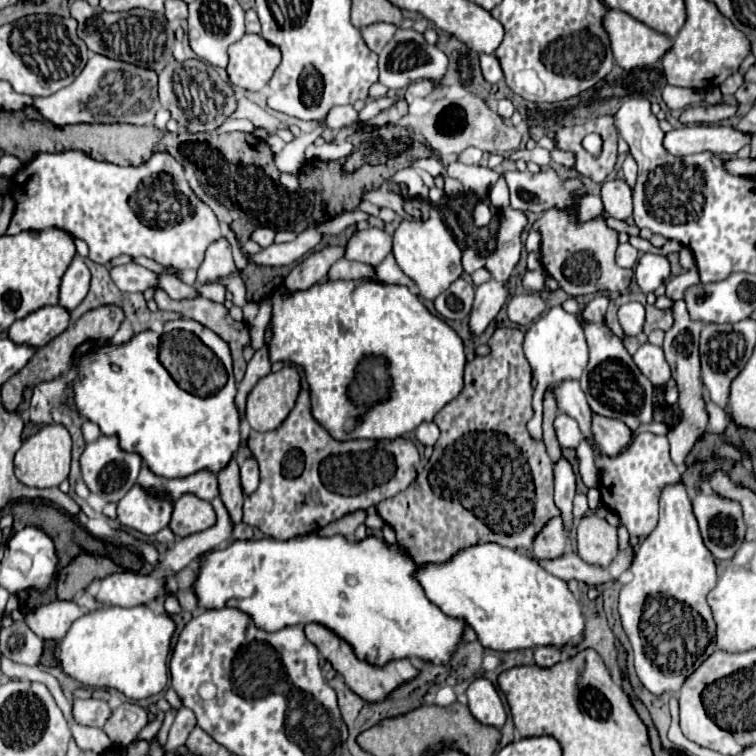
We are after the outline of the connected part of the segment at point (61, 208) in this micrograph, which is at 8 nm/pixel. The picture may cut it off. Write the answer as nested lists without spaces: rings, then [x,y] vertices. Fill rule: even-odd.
[[[77,150],[61,154],[37,154],[25,168],[21,168],[13,176],[11,196],[17,208],[7,228],[7,234],[19,234],[23,230],[59,228],[69,232],[71,236],[83,238],[89,244],[89,258],[97,264],[107,264],[119,254],[129,254],[147,256],[159,264],[175,266],[177,270],[199,268],[207,246],[221,236],[219,222],[213,210],[191,192],[183,176],[183,166],[165,152],[153,154],[149,162],[137,168],[97,162]],[[171,214],[179,214],[179,220],[175,224],[171,224]]]

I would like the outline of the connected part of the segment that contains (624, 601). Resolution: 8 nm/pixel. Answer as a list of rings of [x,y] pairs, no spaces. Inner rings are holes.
[[[681,482],[675,486],[667,486],[663,490],[661,502],[659,502],[659,524],[651,532],[651,536],[647,536],[645,542],[641,542],[639,550],[635,552],[631,574],[633,574],[633,580],[621,588],[619,616],[621,616],[623,630],[629,636],[633,646],[635,646],[635,630],[639,628],[645,602],[655,594],[661,594],[665,598],[675,598],[677,602],[687,604],[697,614],[701,614],[701,618],[709,626],[711,636],[715,634],[715,622],[707,604],[707,594],[717,584],[715,558],[703,544],[691,500]]]

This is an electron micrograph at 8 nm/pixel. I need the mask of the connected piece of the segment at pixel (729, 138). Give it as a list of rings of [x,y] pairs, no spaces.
[[[683,126],[665,134],[663,146],[675,156],[687,156],[695,152],[715,152],[737,156],[737,152],[751,142],[751,136],[731,126]]]

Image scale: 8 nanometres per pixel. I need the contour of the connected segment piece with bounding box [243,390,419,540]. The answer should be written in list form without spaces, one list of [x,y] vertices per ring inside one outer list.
[[[301,390],[295,408],[279,428],[271,432],[251,430],[247,444],[259,464],[261,482],[259,488],[245,498],[243,522],[275,540],[317,532],[349,512],[367,510],[403,492],[415,480],[419,464],[417,446],[407,438],[383,442],[333,440],[311,416],[307,390]]]

